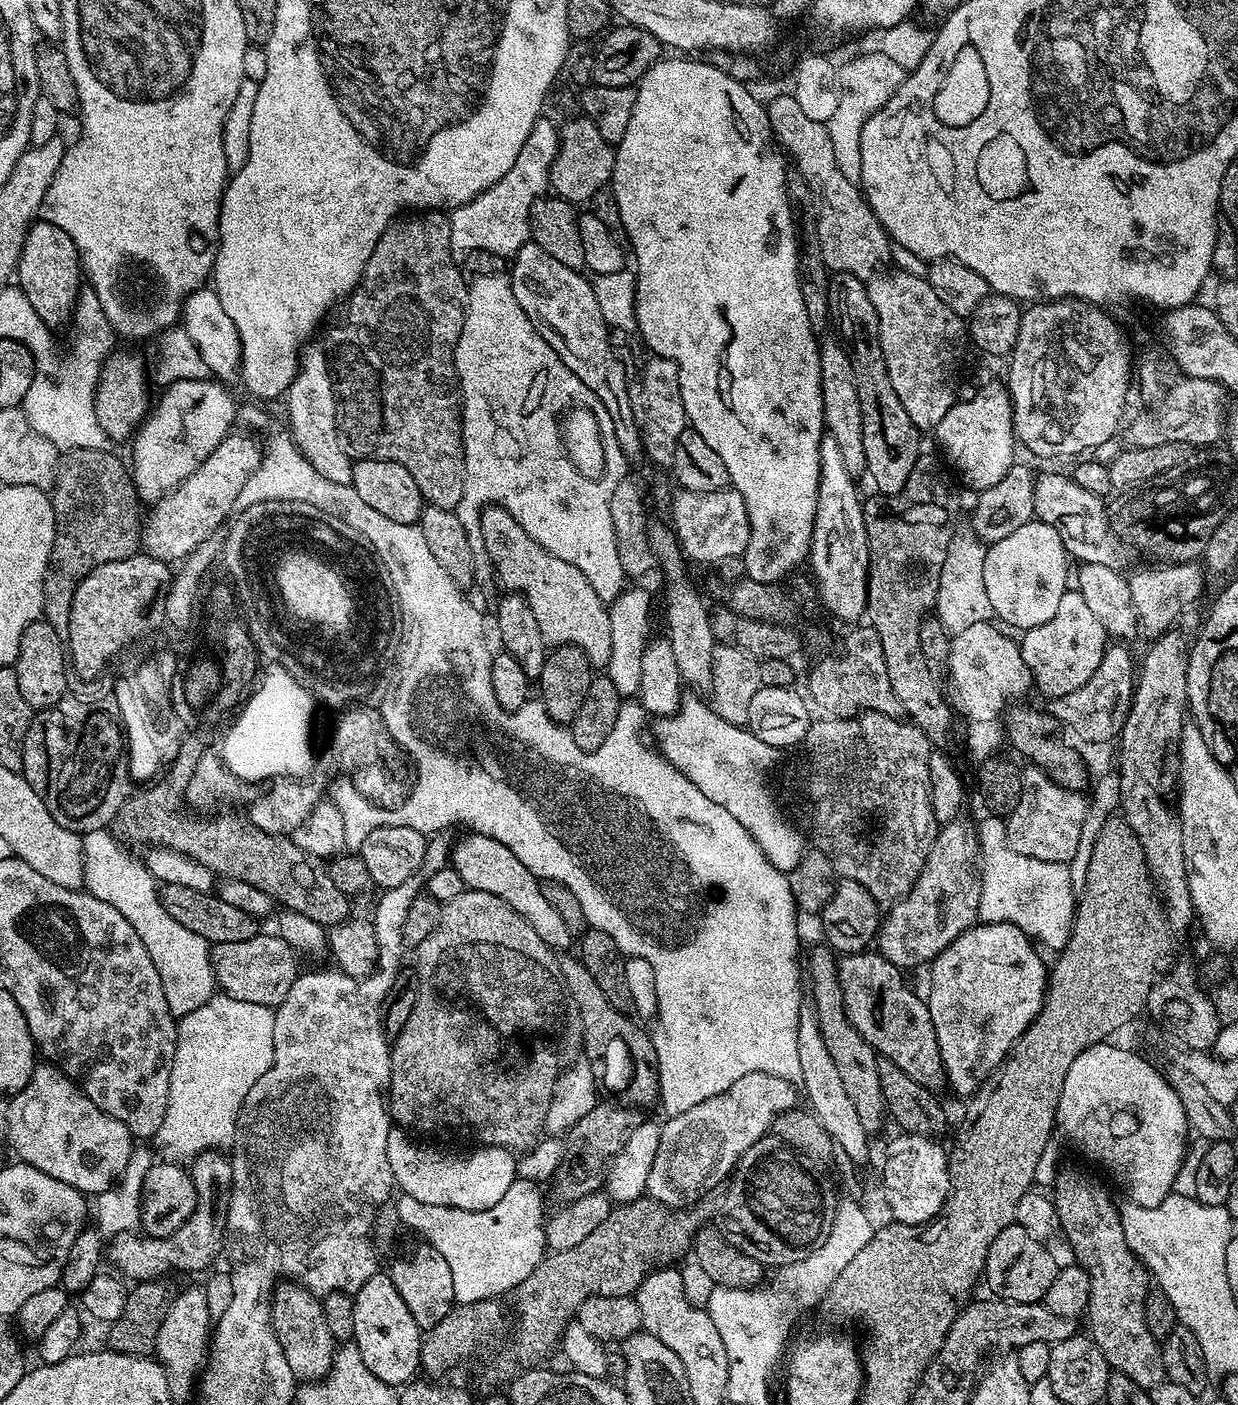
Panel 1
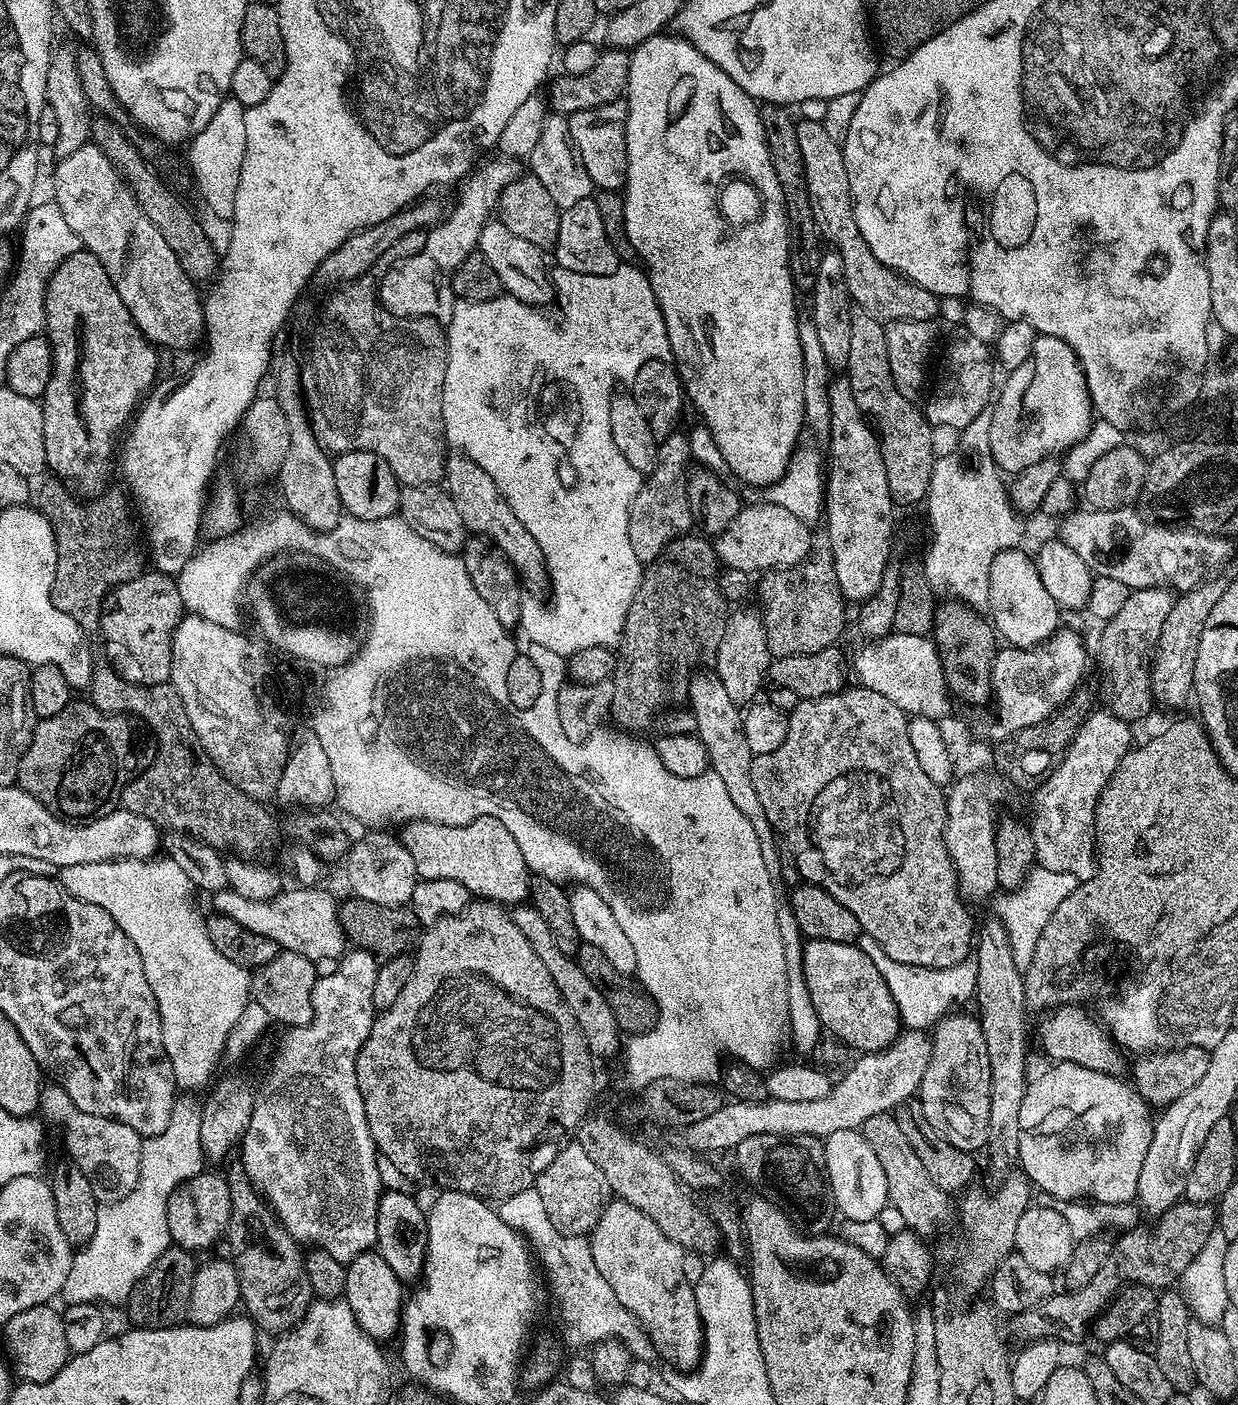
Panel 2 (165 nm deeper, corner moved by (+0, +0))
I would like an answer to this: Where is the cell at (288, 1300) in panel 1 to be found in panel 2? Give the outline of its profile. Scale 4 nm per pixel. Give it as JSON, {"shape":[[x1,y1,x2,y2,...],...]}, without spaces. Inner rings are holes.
{"shape":[[233,1162,226,1169,228,1185,230,1186,230,1222,226,1233,226,1241,232,1247,231,1259,236,1266,238,1274,238,1286,240,1287,240,1298,242,1308,250,1317,257,1329,280,1334,285,1331,286,1326,293,1323,294,1318,299,1318,308,1311,308,1305,314,1299,311,1284,304,1269,304,1256,296,1248,298,1242,281,1226,280,1219,268,1205,268,1201,260,1195,260,1191,252,1185,246,1174,244,1165]]}

